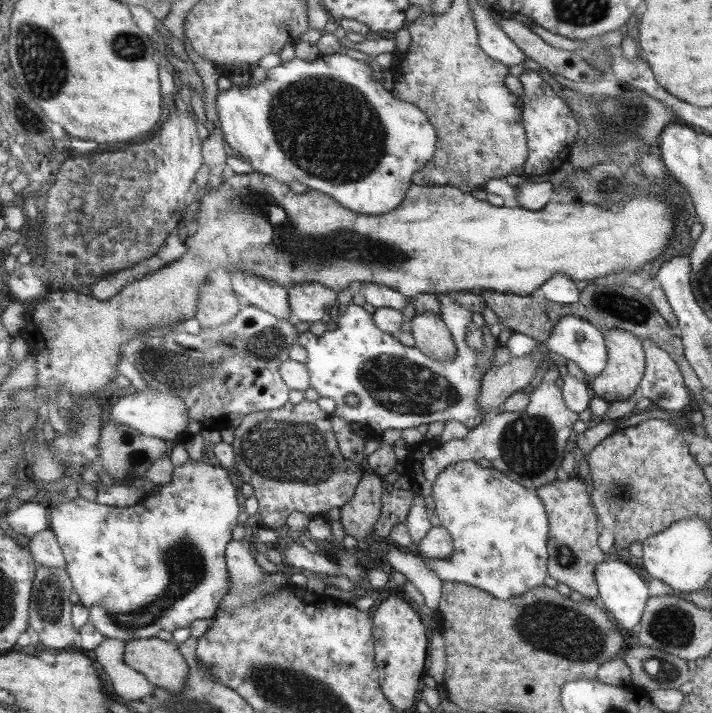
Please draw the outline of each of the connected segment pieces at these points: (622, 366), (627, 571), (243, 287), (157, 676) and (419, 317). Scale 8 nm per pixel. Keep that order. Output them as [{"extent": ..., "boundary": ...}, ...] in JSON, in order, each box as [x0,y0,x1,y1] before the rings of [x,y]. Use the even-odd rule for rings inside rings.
[{"extent":[588,328,643,403],"boundary":[[[620,328],[607,329],[602,332],[606,346],[606,363],[603,370],[588,381],[595,396],[606,400],[608,403],[627,401],[634,396],[639,388],[643,374],[643,351],[637,336]]]},{"extent":[595,556,653,630],"boundary":[[[613,556],[596,566],[595,579],[597,590],[600,592],[597,596],[603,604],[603,608],[612,614],[613,620],[622,629],[636,630],[644,612],[644,606],[649,598],[653,598],[653,594],[649,594],[649,582],[645,582],[645,578],[641,578],[641,570],[637,570],[637,566],[633,566],[632,560],[617,562]]]},{"extent":[229,270,293,319],"boundary":[[[230,270],[229,277],[233,293],[243,296],[251,306],[268,311],[276,318],[293,319],[288,305],[288,291],[284,287],[256,274],[238,270]]]},{"extent":[122,636,188,693],"boundary":[[[155,636],[148,639],[125,641],[122,661],[142,674],[153,687],[179,693],[184,688],[184,684],[187,683],[188,665],[186,658],[176,645]]]},{"extent":[410,312,456,362],"boundary":[[[422,312],[415,314],[411,319],[410,335],[414,338],[413,346],[417,347],[425,355],[431,359],[436,359],[439,362],[450,360],[456,353],[456,343],[453,342],[451,332],[445,326],[443,319],[430,312]]]}]

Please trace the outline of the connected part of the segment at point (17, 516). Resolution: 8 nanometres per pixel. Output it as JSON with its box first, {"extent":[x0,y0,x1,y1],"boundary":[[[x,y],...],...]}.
{"extent":[4,502,52,538],"boundary":[[[23,502],[18,509],[4,516],[13,531],[31,538],[50,528],[51,511],[52,508],[35,504],[35,502],[27,502],[27,504]]]}

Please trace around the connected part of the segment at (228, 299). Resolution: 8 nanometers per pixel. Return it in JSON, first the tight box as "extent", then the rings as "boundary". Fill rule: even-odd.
{"extent":[194,279,239,328],"boundary":[[[208,279],[205,284],[201,284],[199,304],[194,314],[200,328],[221,326],[239,313],[235,296],[231,296],[231,293],[219,289],[209,281]]]}

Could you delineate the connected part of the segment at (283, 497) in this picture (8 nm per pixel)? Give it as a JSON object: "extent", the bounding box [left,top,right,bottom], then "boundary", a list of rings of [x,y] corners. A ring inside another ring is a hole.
{"extent":[230,399,368,531],"boundary":[[[305,399],[299,404],[291,404],[287,400],[280,409],[274,411],[249,413],[234,428],[230,446],[233,448],[234,472],[242,483],[253,489],[258,502],[257,513],[261,517],[261,527],[273,531],[286,524],[286,518],[291,512],[322,516],[333,508],[347,505],[356,492],[356,486],[368,471],[365,464],[357,465],[341,457],[329,416],[317,408],[315,401],[307,404]]]}

